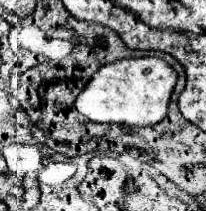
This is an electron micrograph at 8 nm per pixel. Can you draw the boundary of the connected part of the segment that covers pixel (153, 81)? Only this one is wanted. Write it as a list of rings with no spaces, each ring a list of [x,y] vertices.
[[[124,58],[104,64],[82,94],[76,98],[76,110],[92,122],[126,124],[126,126],[154,126],[168,116],[168,104],[176,86],[176,70],[162,58]]]

